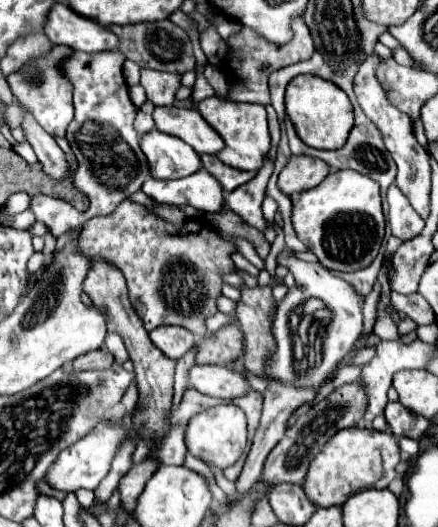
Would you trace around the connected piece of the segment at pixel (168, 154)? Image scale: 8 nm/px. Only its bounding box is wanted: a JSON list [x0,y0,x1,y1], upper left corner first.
[141,129,201,179]

